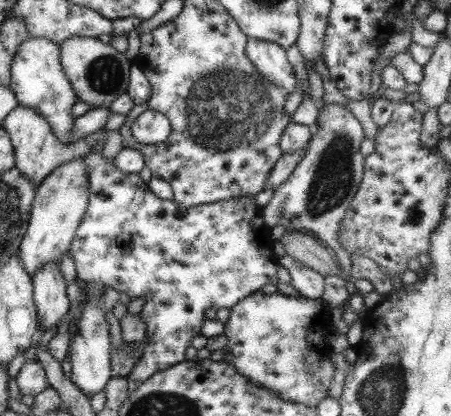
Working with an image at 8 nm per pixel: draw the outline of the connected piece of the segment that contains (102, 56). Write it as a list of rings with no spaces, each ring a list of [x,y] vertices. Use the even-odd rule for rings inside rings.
[[[71,37],[59,44],[60,63],[64,75],[68,78],[77,101],[84,101],[92,108],[109,107],[117,95],[127,91],[129,82],[128,61],[123,53],[118,53],[110,44],[97,38]]]

